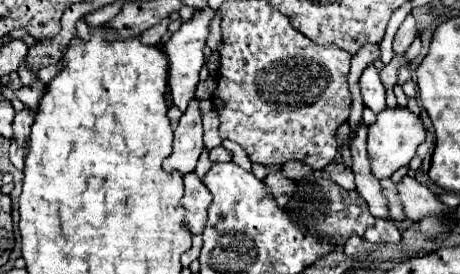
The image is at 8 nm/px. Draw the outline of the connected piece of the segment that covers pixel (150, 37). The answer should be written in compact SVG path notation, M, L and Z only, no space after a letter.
M165 18L165 20L161 20L159 24L155 24L153 28L145 30L145 32L143 32L143 42L145 42L145 44L151 44L151 46L157 46L157 44L161 42L163 34L167 32L167 26L169 26L169 18Z

